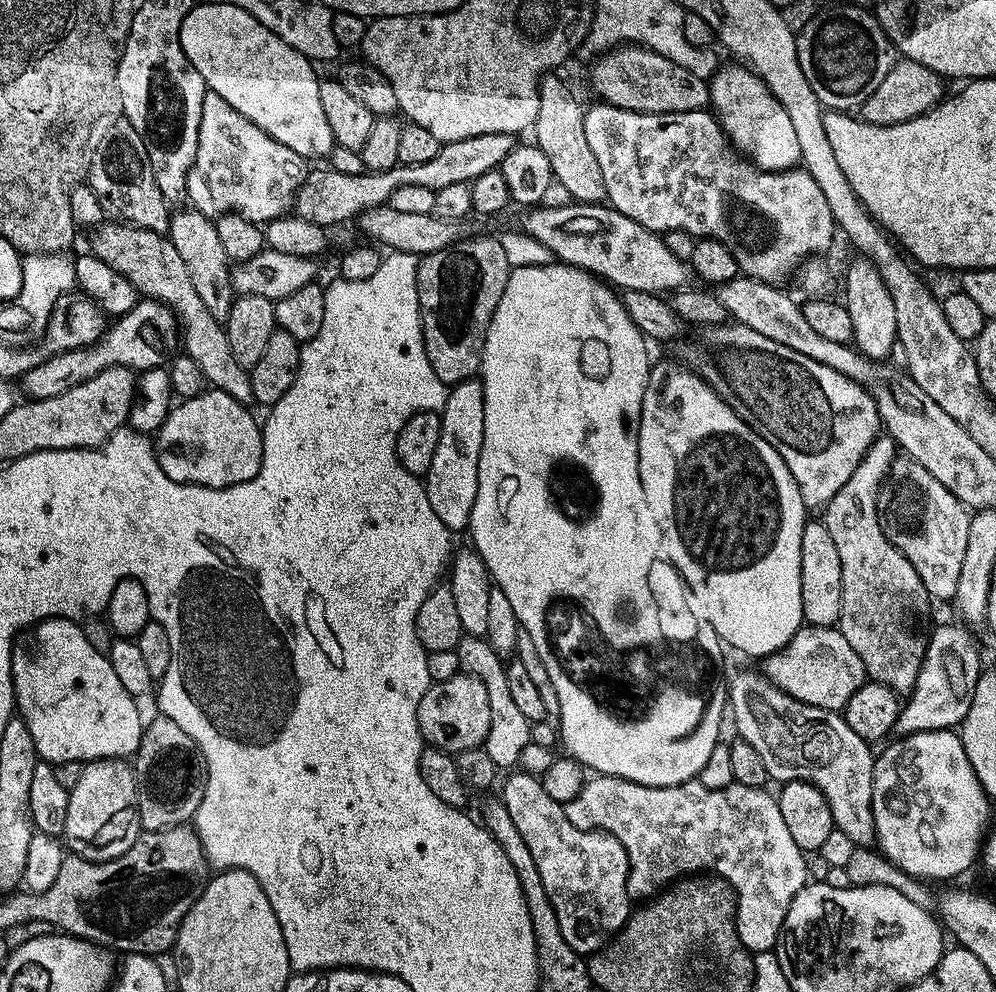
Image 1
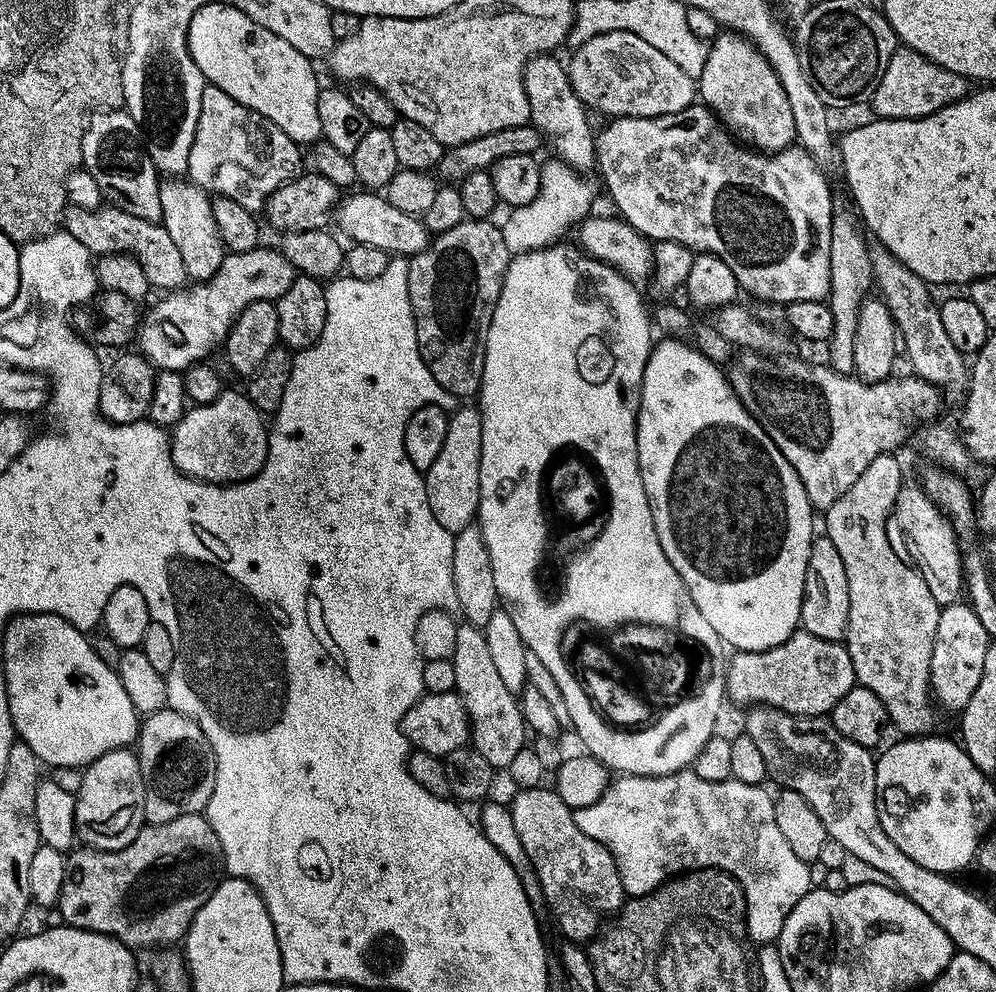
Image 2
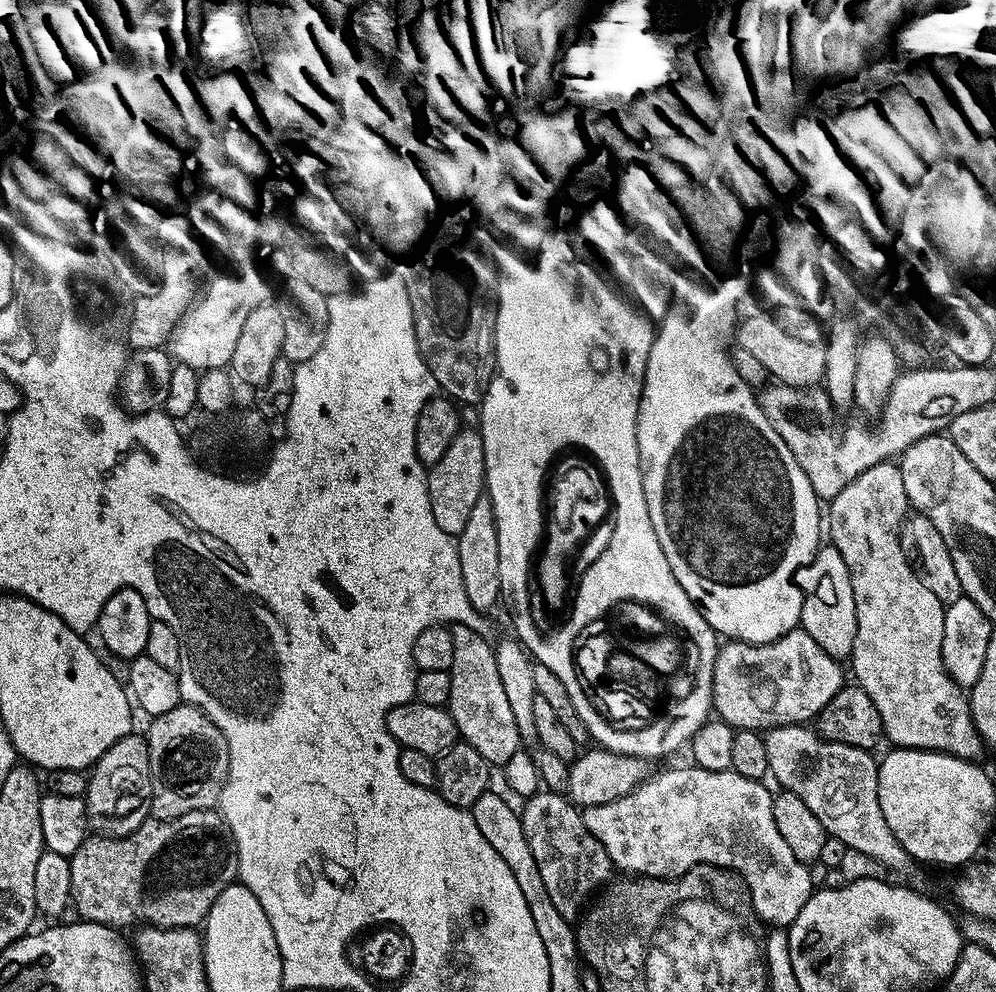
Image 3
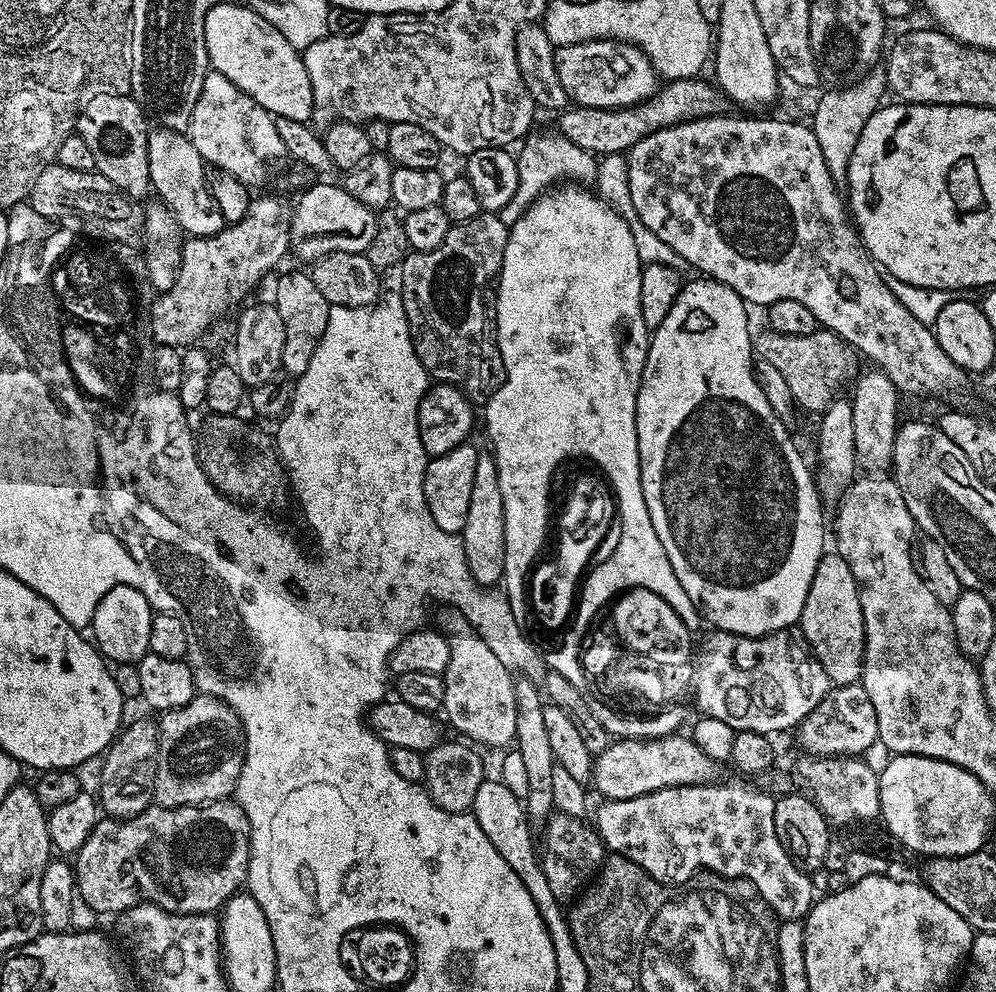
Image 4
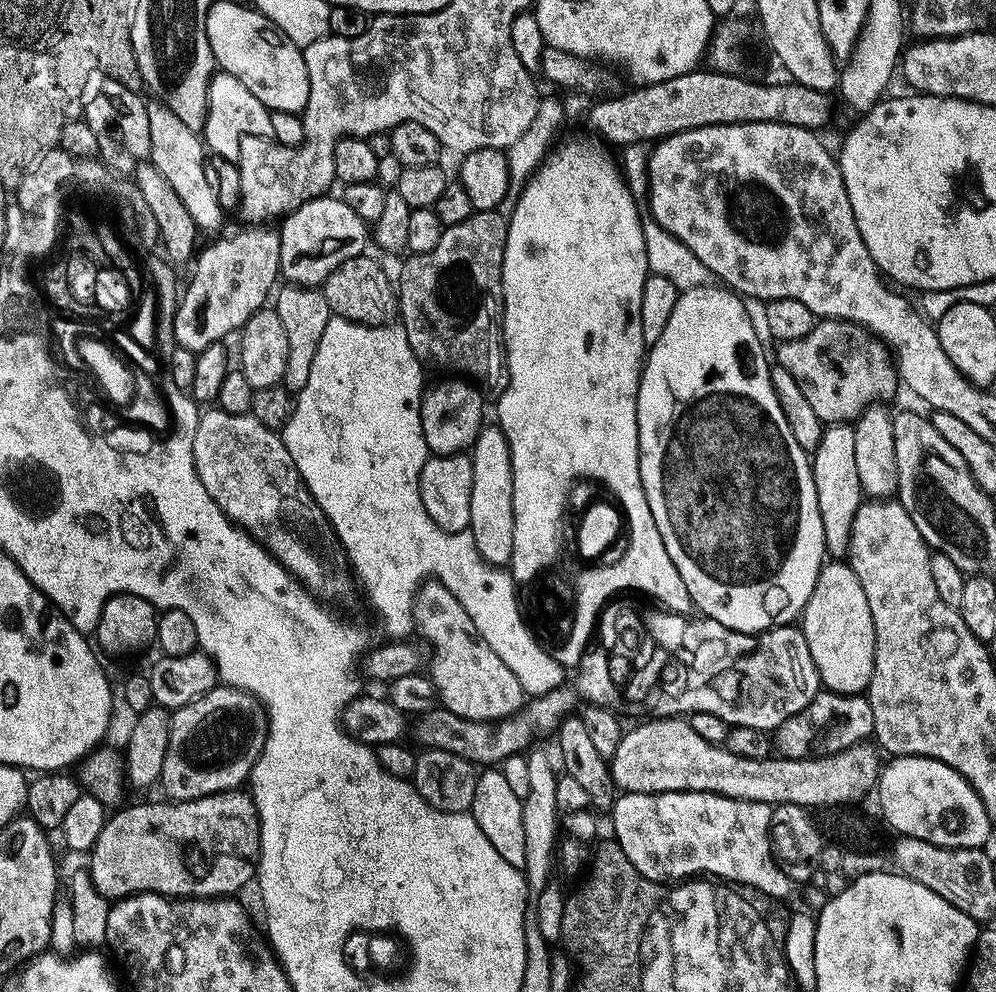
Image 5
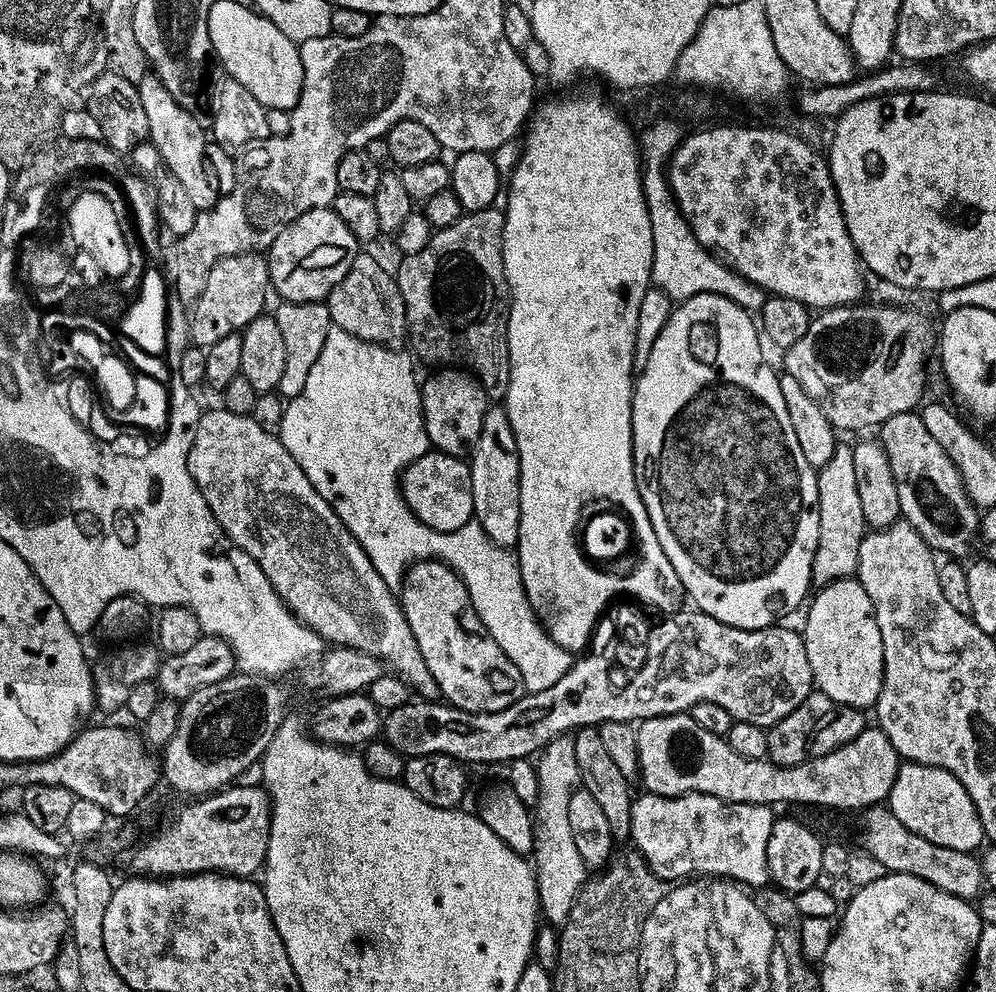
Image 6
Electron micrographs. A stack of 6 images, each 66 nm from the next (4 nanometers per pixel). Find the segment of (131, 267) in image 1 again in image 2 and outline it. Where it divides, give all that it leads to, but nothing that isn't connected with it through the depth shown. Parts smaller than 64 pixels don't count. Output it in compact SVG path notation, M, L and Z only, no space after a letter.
M104 204L97 211L69 205L63 214L62 226L86 252L92 252L94 256L125 253L135 258L142 266L151 287L164 288L160 290L180 290L185 287L186 281L189 279L186 266L182 262L182 254L178 254L178 246L174 246L174 238L170 238L170 234L165 230L163 223L154 220L138 220L131 224L126 212L115 204Z

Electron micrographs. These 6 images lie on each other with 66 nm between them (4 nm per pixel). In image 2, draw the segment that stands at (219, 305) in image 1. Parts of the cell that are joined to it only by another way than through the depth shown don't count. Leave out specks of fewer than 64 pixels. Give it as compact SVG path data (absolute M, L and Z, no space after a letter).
M168 178L161 183L160 197L162 223L170 238L174 238L178 254L182 254L182 262L186 266L189 279L206 282L220 268L226 255L224 243L213 217L209 195L187 178Z

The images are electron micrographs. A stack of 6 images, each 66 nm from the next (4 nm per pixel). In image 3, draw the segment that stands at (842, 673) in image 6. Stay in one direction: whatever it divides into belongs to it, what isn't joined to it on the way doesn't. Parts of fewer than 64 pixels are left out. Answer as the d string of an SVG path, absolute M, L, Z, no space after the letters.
M831 542L816 551L814 558L798 573L800 590L804 594L799 627L803 628L826 654L835 660L847 661L852 655L854 634L858 634L858 618L854 610L854 586L850 586L850 570L842 562L842 554Z

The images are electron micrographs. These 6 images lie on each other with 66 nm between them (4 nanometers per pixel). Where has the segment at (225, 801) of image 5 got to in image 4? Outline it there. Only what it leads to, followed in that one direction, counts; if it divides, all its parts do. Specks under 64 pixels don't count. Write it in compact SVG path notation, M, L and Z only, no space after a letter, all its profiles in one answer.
M218 798L212 804L200 804L195 808L161 808L153 806L137 816L131 816L129 820L119 818L97 819L90 838L81 846L80 851L74 856L74 871L76 873L76 891L79 899L85 900L97 912L113 912L119 914L128 908L139 904L156 904L167 912L179 912L182 916L202 916L205 914L216 914L228 903L231 896L237 895L245 887L248 879L248 859L250 858L250 828L246 814L241 810L239 804L228 798Z

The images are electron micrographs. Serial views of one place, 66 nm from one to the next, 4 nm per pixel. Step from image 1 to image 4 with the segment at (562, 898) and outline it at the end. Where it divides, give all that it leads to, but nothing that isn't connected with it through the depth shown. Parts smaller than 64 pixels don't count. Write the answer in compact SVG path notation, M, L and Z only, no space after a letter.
M553 811L542 824L544 827L544 849L541 847L538 852L540 867L545 872L546 881L550 884L550 891L554 894L554 898L564 906L571 905L576 897L584 891L589 881L600 872L601 864L606 857L606 849L599 832L591 823L583 824L584 822L579 816Z

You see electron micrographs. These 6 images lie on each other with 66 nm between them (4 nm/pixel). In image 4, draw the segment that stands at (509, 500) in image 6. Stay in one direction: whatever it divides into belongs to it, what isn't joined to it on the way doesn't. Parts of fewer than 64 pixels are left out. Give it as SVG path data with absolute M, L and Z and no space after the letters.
M481 454L474 470L474 486L470 490L470 510L466 510L466 526L459 533L464 543L466 566L481 588L488 590L504 579L504 507L502 490L498 490L496 459L490 454Z

